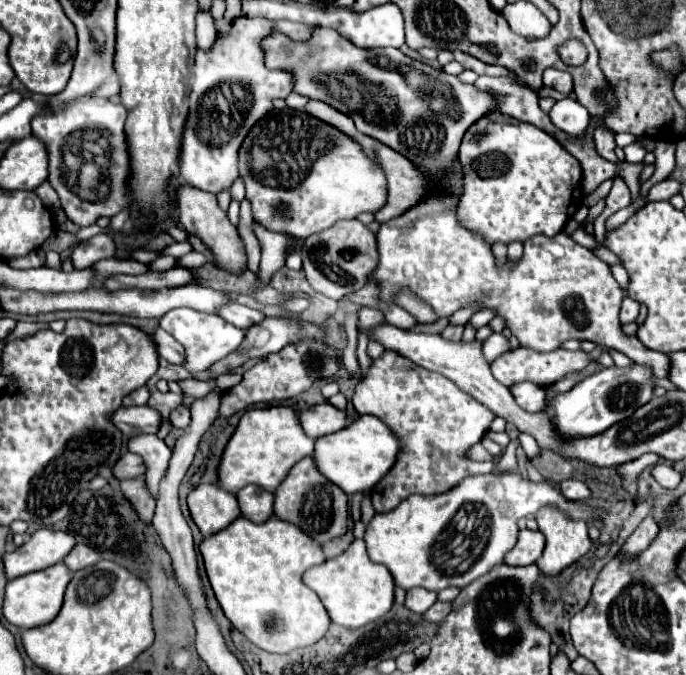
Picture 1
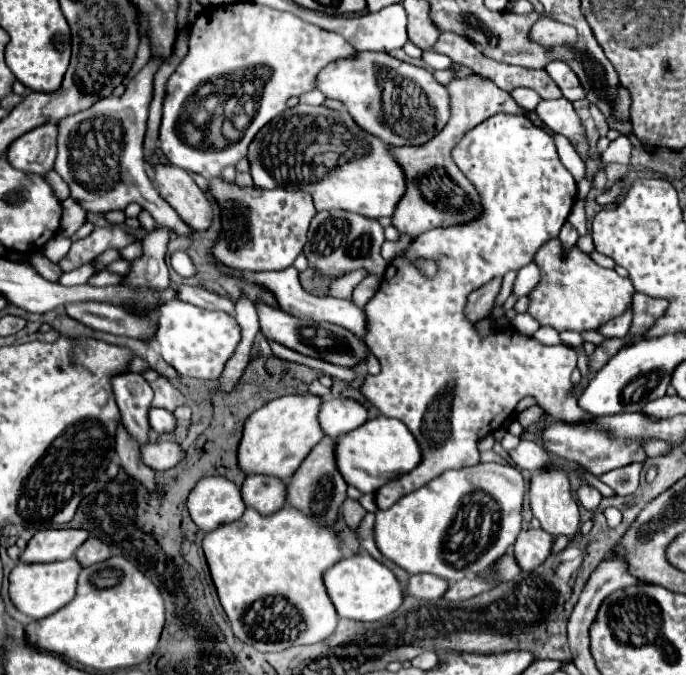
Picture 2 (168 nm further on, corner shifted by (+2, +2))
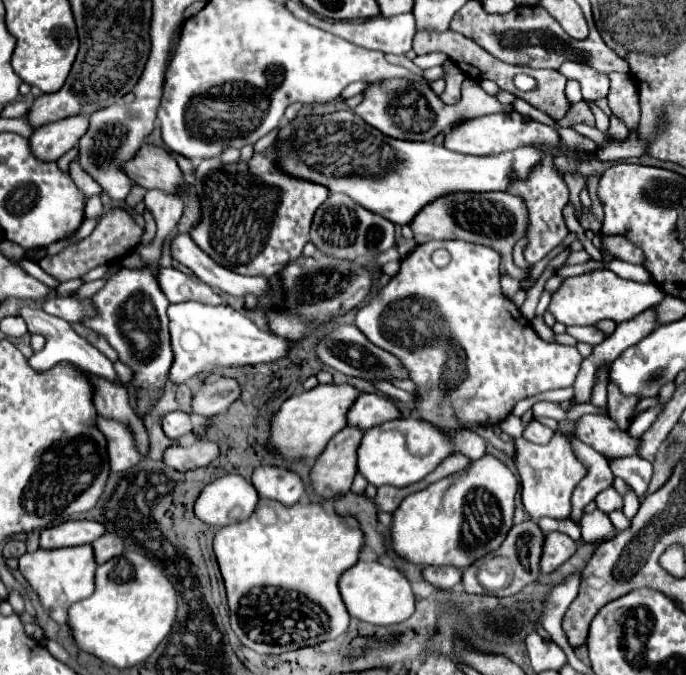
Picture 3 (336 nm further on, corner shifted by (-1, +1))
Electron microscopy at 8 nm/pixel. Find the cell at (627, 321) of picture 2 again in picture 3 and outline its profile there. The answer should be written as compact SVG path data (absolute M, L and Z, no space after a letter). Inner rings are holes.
M571 326L571 328L567 328L567 334L573 336L577 342L587 342L591 346L595 346L595 344L605 340L603 332L597 330L595 326Z

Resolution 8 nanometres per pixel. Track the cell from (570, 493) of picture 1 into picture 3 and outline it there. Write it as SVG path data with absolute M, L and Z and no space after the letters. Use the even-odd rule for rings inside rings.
M615 488L603 490L603 492L595 498L595 502L597 502L597 508L599 508L601 512L605 512L605 514L623 508L623 496L621 496Z

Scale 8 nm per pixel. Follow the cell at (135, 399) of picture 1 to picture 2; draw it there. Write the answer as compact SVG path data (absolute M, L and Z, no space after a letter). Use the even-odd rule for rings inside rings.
M124 373L112 379L116 403L128 435L138 443L150 443L150 425L146 413L152 403L152 387L138 373Z

